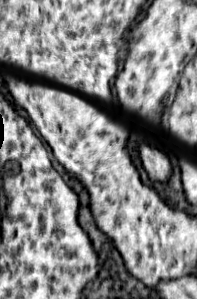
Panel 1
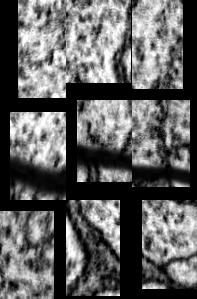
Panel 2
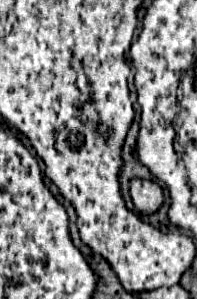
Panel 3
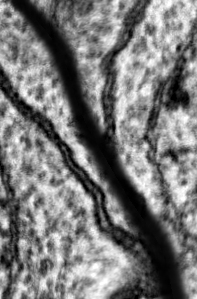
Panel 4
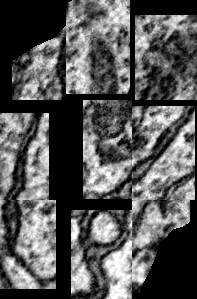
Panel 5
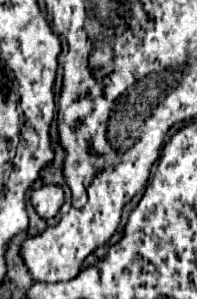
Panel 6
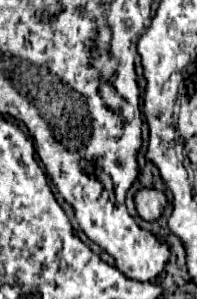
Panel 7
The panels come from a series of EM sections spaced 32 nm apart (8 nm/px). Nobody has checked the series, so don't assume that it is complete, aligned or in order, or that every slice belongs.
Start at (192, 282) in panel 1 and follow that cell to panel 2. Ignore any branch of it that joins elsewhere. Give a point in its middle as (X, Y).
(196, 272)

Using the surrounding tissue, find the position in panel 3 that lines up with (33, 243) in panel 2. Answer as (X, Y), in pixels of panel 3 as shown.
(40, 246)

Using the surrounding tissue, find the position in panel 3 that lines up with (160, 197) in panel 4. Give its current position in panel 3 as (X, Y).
(185, 184)

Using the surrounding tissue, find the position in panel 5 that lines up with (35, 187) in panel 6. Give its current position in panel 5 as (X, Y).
(120, 230)

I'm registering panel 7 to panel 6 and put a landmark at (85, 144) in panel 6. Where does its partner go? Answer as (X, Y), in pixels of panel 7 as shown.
(111, 144)

